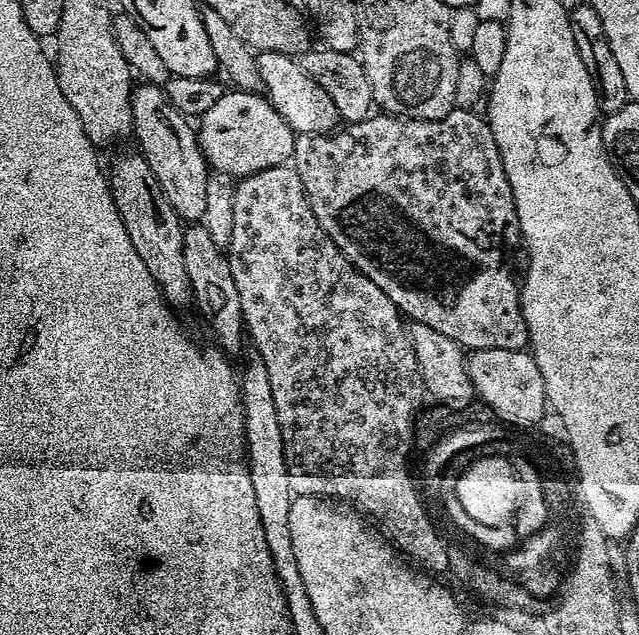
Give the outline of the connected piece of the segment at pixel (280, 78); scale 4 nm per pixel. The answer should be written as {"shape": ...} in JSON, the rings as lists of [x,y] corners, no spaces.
{"shape":[[[260,51],[255,56],[257,73],[261,73],[262,90],[267,100],[285,117],[285,121],[292,127],[296,135],[329,135],[340,126],[341,120],[337,113],[337,105],[329,98],[329,93],[305,73],[298,58],[285,53]]]}

